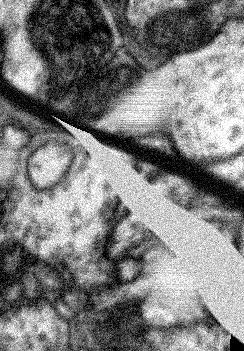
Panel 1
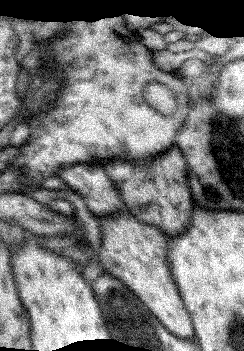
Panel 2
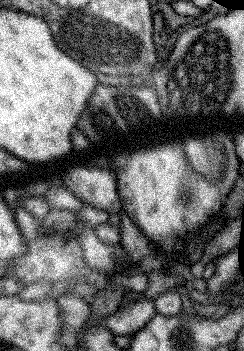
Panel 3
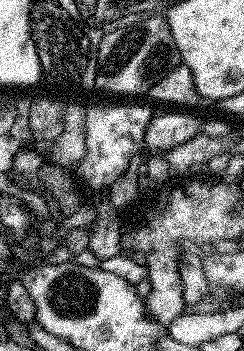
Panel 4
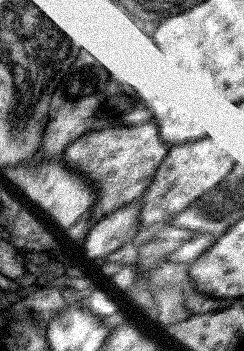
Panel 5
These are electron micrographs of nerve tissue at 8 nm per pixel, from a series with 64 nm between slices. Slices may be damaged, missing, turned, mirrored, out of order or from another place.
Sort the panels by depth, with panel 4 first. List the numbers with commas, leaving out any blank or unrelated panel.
4, 3, 5, 1, 2

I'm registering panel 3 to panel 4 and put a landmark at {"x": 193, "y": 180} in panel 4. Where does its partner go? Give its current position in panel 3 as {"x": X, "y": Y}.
{"x": 64, "y": 225}

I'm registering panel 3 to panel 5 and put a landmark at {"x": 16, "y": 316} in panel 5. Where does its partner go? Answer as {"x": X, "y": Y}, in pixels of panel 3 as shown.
{"x": 221, "y": 333}

